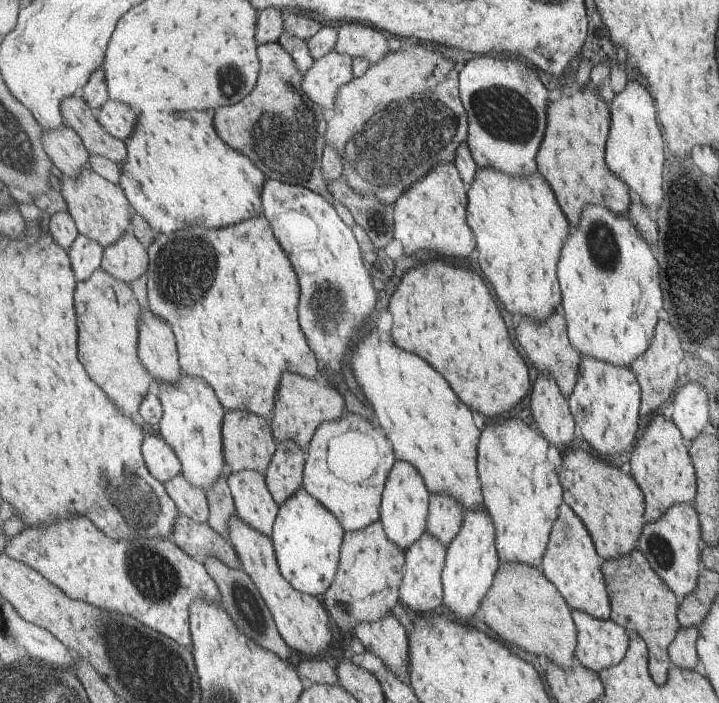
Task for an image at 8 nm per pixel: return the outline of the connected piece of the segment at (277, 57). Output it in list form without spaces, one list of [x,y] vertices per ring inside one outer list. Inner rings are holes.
[[[279,41],[260,45],[258,55],[262,69],[254,91],[240,103],[216,110],[216,131],[230,147],[249,156],[263,172],[267,172],[269,178],[305,185],[325,196],[329,192],[322,164],[332,112],[312,105],[302,90],[305,75]],[[287,162],[289,166],[285,166]]]

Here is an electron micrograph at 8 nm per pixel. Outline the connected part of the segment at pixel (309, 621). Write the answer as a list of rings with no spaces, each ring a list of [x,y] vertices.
[[[237,512],[230,516],[229,534],[230,542],[241,560],[241,568],[254,580],[285,642],[301,654],[309,654],[311,657],[330,656],[330,612],[322,598],[293,588],[282,575],[272,537],[247,524]]]

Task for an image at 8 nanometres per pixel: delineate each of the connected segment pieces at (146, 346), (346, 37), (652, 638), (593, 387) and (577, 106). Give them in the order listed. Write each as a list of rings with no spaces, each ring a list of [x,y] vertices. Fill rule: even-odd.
[[[149,306],[141,310],[140,357],[156,380],[155,389],[163,381],[176,383],[182,375],[180,353],[171,325]]]
[[[342,23],[338,26],[339,40],[336,50],[354,59],[366,58],[371,64],[381,62],[389,54],[389,37],[375,27],[361,23]]]
[[[639,548],[633,549],[628,555],[604,561],[602,571],[612,601],[613,620],[627,630],[637,631],[646,640],[651,676],[658,685],[664,685],[673,667],[669,647],[681,628],[677,616],[681,598],[653,570],[649,559]]]
[[[582,355],[579,378],[568,401],[579,432],[601,457],[620,462],[625,453],[630,453],[631,444],[644,426],[640,421],[642,388],[632,367]]]
[[[592,84],[585,88],[575,90],[572,94],[564,94],[561,90],[561,100],[548,104],[549,132],[545,136],[545,144],[537,156],[541,174],[553,184],[561,208],[568,216],[570,224],[576,227],[580,223],[584,208],[597,203],[610,208],[610,211],[625,215],[632,203],[632,194],[629,185],[622,181],[618,174],[609,168],[606,161],[606,148],[612,127],[612,111],[610,104],[593,88]]]

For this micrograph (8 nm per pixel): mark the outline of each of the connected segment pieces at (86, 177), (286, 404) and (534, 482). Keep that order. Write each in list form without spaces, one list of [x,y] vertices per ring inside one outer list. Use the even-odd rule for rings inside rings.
[[[85,166],[78,177],[64,175],[61,179],[61,192],[65,197],[68,211],[75,219],[81,235],[88,236],[102,244],[104,248],[121,240],[122,236],[130,230],[132,219],[132,204],[119,184],[113,184],[101,174],[95,172],[91,166]]]
[[[297,373],[284,376],[280,384],[279,400],[276,402],[275,416],[271,420],[272,430],[277,442],[294,440],[308,451],[313,437],[321,424],[339,419],[345,408],[345,398],[332,383],[320,377],[306,377]]]
[[[511,417],[482,429],[478,465],[485,508],[496,524],[501,563],[527,563],[541,567],[554,524],[564,503],[564,485],[547,458],[550,442],[533,424]]]

